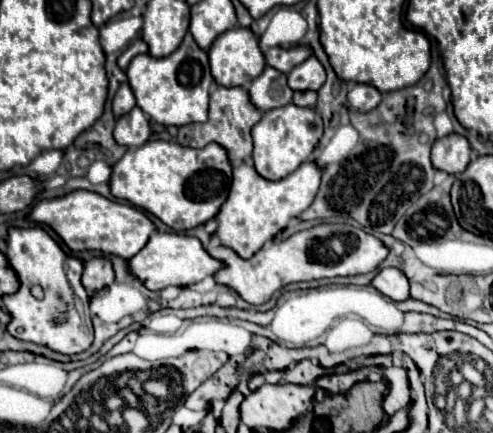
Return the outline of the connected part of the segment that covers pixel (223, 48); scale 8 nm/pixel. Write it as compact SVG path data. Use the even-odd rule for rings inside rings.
M232 28L220 34L210 46L208 58L212 78L226 88L248 86L266 66L258 38L248 28Z

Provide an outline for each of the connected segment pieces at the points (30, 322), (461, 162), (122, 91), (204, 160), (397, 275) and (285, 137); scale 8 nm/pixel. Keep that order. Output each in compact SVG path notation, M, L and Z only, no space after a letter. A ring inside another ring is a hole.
M40 226L36 228L10 228L8 232L8 250L6 258L10 266L16 270L20 278L20 290L16 294L4 296L2 302L8 308L12 320L8 324L8 332L18 340L34 342L48 346L60 354L78 354L84 352L94 338L90 312L88 312L88 294L80 282L82 262L74 256L68 256L54 238ZM40 284L46 292L44 300L34 300L30 288ZM80 304L80 310L74 308ZM54 320L62 320L64 324L54 326Z
M460 134L438 138L432 146L432 166L448 174L460 174L470 162L470 144Z
M124 82L124 84L118 88L116 96L114 96L114 102L112 102L112 112L114 112L114 116L116 116L116 118L120 118L120 116L128 114L134 106L136 106L134 94L132 94L132 90L130 90L128 82Z
M146 142L136 150L128 150L114 166L110 192L118 200L146 210L160 218L176 232L196 228L212 220L228 196L232 166L228 154L218 144L208 144L200 150L184 148L172 142Z
M382 268L370 282L384 296L400 302L408 296L408 278L398 268Z
M286 104L282 108L264 112L260 122L252 128L252 140L254 140L252 158L256 172L266 180L282 180L310 158L320 136L322 136L322 120L318 112L312 108Z

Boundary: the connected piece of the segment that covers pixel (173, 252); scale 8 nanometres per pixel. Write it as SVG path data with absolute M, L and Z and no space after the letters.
M154 232L148 238L148 244L126 264L128 270L152 292L162 290L166 286L188 286L190 282L212 276L218 268L222 268L222 262L210 258L198 238L174 232Z

